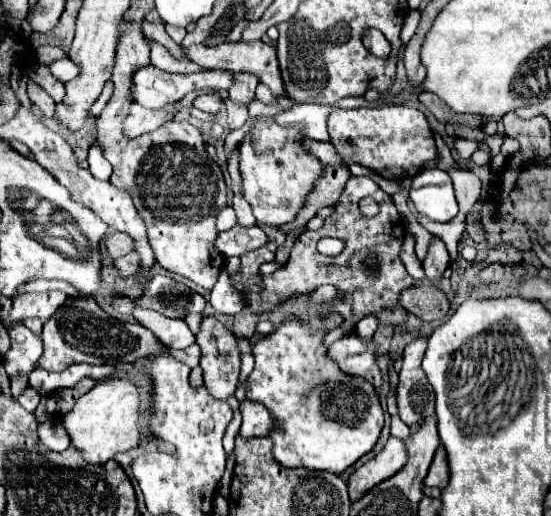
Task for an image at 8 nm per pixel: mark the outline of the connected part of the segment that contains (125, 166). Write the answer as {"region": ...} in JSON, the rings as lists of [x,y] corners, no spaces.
{"region":[[[127,20],[123,26],[123,36],[117,44],[115,68],[113,68],[113,78],[111,78],[115,84],[115,92],[97,120],[97,128],[99,128],[97,142],[103,146],[103,156],[113,166],[111,182],[115,184],[115,188],[125,188],[133,196],[133,204],[135,204],[139,216],[145,220],[147,238],[149,238],[149,246],[155,252],[155,260],[165,270],[185,276],[185,278],[193,280],[195,284],[203,286],[205,290],[211,290],[225,264],[223,254],[215,248],[215,238],[217,238],[217,228],[215,228],[217,216],[215,214],[219,214],[219,210],[223,210],[227,206],[225,178],[223,178],[219,164],[207,154],[201,130],[191,126],[189,122],[171,120],[151,134],[137,136],[135,140],[125,140],[123,122],[125,122],[125,116],[129,114],[129,104],[133,102],[133,72],[137,72],[137,68],[145,68],[145,64],[151,64],[149,62],[149,44],[147,44],[145,36],[141,34],[139,24]]]}

